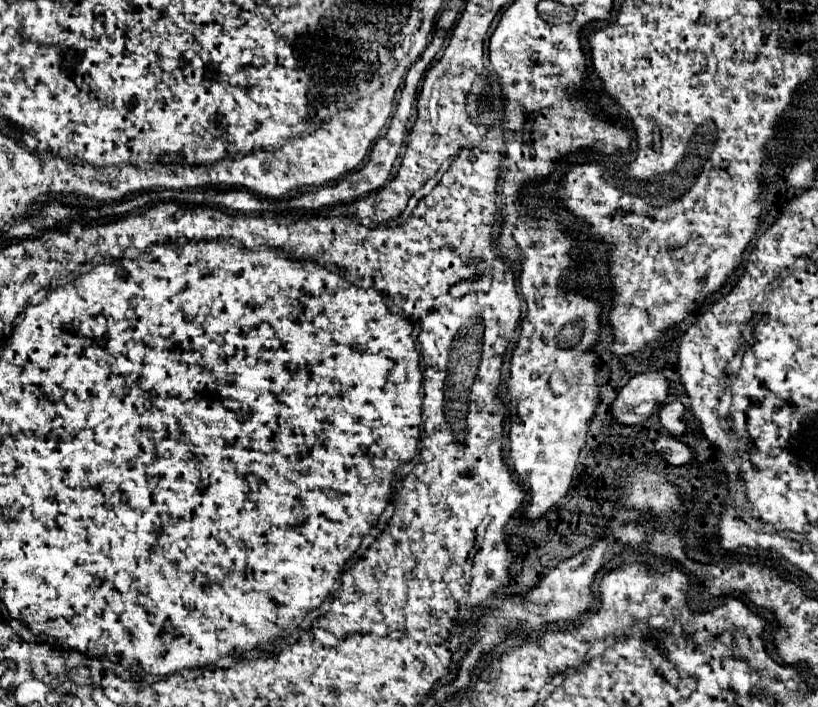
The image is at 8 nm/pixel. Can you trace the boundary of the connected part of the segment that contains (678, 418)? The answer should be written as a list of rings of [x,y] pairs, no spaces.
[[[673,399],[669,403],[665,403],[661,407],[661,413],[659,413],[659,421],[663,425],[663,429],[675,437],[683,435],[687,425],[685,425],[685,407],[681,405],[681,401]]]

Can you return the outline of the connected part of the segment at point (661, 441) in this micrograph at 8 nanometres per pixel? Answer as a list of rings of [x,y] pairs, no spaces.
[[[657,437],[655,439],[655,451],[669,463],[669,465],[685,465],[693,459],[693,451],[677,441],[675,437]]]

